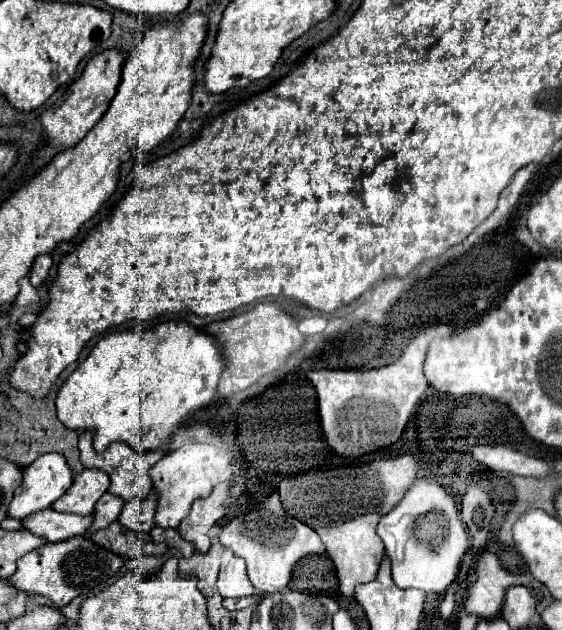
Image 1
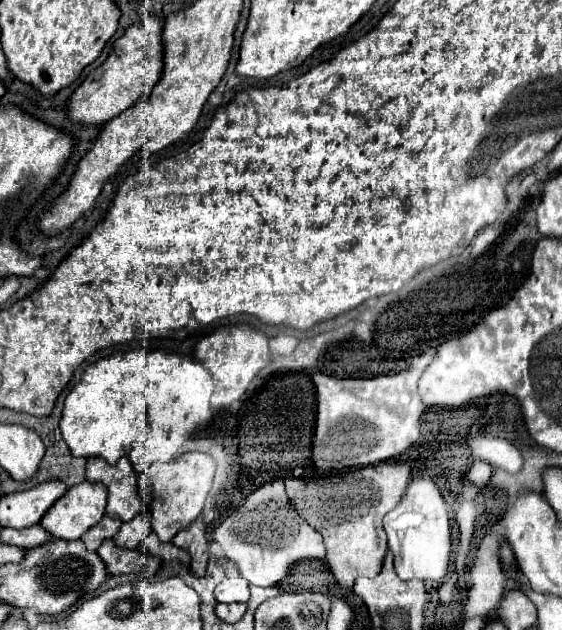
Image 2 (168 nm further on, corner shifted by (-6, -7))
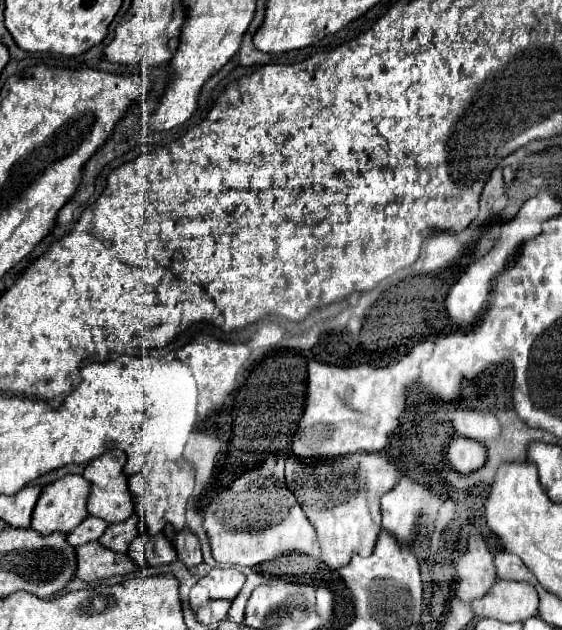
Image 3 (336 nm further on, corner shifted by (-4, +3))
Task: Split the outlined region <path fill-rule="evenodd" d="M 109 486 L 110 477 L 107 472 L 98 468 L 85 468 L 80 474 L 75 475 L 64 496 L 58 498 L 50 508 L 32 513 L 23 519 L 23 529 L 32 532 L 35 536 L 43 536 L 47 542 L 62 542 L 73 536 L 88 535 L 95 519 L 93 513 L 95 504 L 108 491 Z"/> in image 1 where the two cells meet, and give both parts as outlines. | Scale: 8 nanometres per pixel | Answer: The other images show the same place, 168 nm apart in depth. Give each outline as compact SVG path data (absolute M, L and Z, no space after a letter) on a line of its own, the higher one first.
M85 468L80 474L75 475L70 488L51 508L77 516L91 515L95 510L95 504L108 491L109 486L110 477L107 472L98 468Z
M50 507L23 519L23 529L32 532L35 536L43 536L47 542L62 542L73 536L90 534L94 519L94 513L77 516L58 512Z

